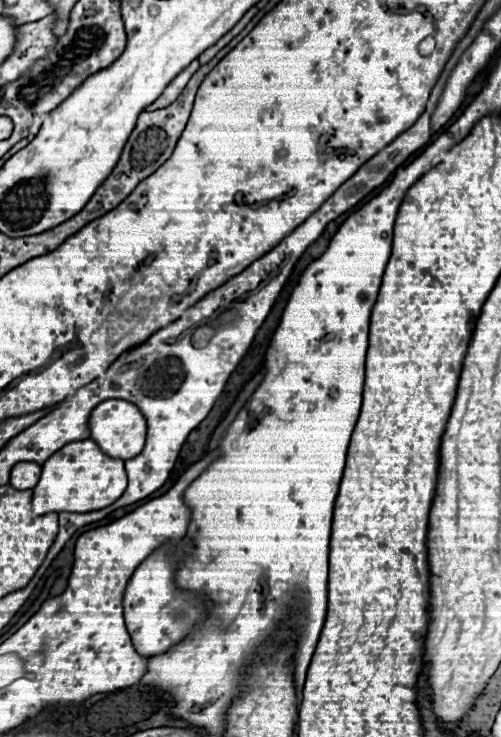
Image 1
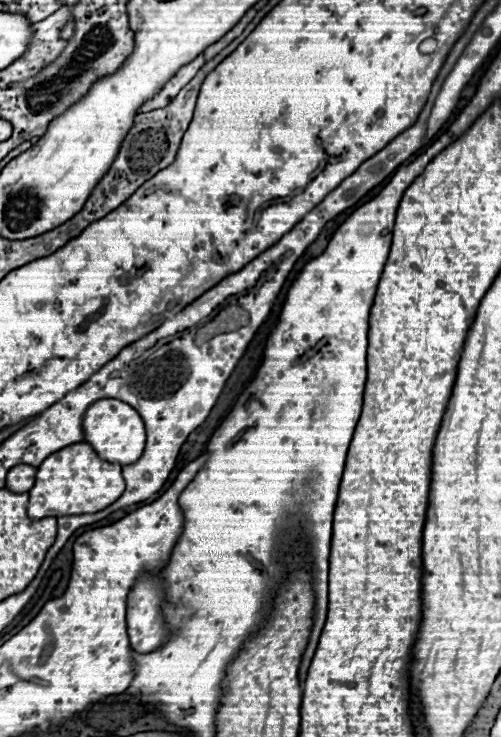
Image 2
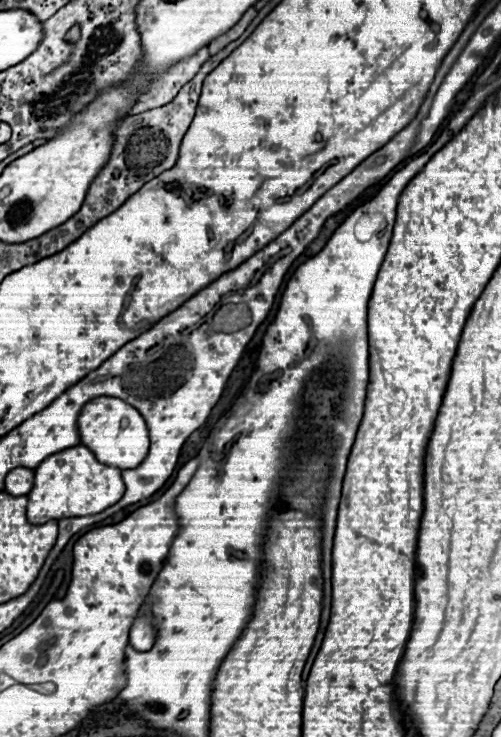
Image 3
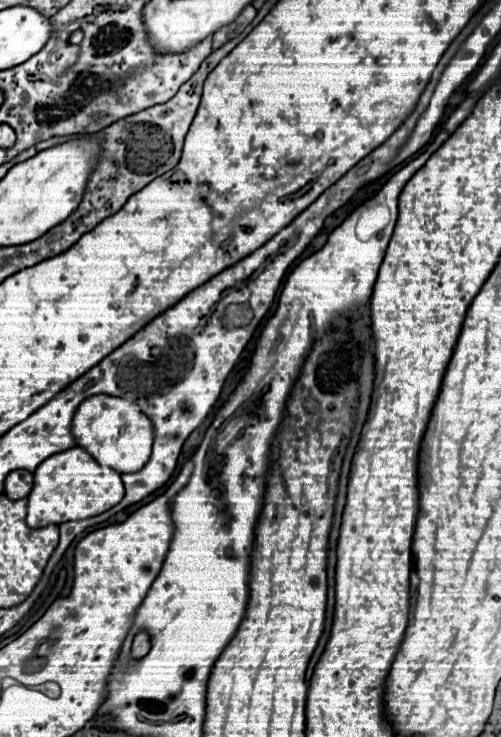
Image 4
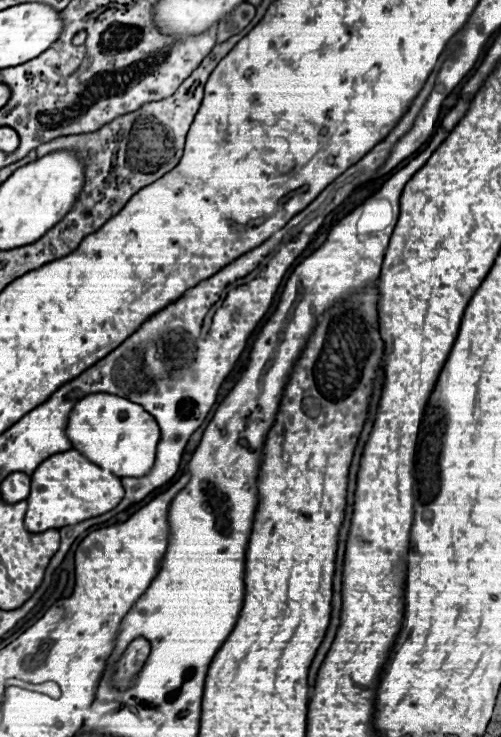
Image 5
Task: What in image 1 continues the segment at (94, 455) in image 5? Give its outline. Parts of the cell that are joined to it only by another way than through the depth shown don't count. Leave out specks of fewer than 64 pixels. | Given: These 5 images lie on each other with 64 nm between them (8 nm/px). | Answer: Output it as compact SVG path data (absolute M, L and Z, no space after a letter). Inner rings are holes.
M104 400L98 404L90 416L90 438L94 438L108 456L120 456L122 460L134 458L144 448L146 438L146 418L144 414L128 400Z

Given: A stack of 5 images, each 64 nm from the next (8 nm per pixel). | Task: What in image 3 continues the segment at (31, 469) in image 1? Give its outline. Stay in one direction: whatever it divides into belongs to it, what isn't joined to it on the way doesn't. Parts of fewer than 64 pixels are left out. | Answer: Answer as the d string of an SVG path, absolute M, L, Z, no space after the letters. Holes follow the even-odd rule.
M14 468L6 476L6 492L12 492L12 496L24 496L32 490L32 476L34 470L30 468Z

